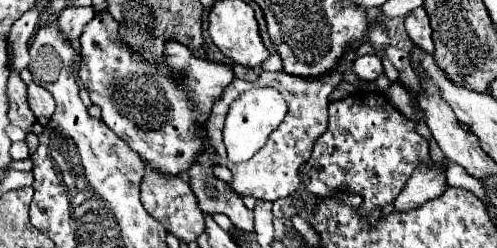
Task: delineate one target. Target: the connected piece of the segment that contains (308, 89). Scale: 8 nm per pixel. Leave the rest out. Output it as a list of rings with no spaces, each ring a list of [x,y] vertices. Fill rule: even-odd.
[[[368,32],[362,36],[362,40],[356,40],[354,44],[350,44],[350,52],[346,52],[346,56],[342,60],[338,60],[338,68],[334,68],[334,72],[328,72],[326,76],[318,76],[318,78],[304,78],[304,76],[290,76],[288,72],[262,72],[258,76],[256,82],[244,82],[234,78],[222,92],[222,96],[214,102],[212,106],[212,114],[208,118],[208,138],[210,142],[216,146],[218,150],[218,164],[224,164],[232,170],[234,178],[230,182],[232,190],[238,196],[252,196],[256,200],[278,200],[284,196],[294,194],[294,190],[300,184],[300,168],[308,162],[310,154],[312,154],[312,146],[316,142],[316,138],[326,130],[328,126],[328,96],[336,90],[336,86],[342,82],[344,72],[352,66],[352,62],[356,60],[356,52],[362,44],[368,44],[370,36]],[[250,88],[274,88],[280,90],[280,94],[284,96],[284,100],[288,102],[288,112],[286,118],[282,120],[282,124],[278,126],[278,130],[274,130],[264,148],[260,148],[248,162],[242,164],[230,164],[224,142],[222,142],[222,128],[228,108],[230,104],[246,90]]]

